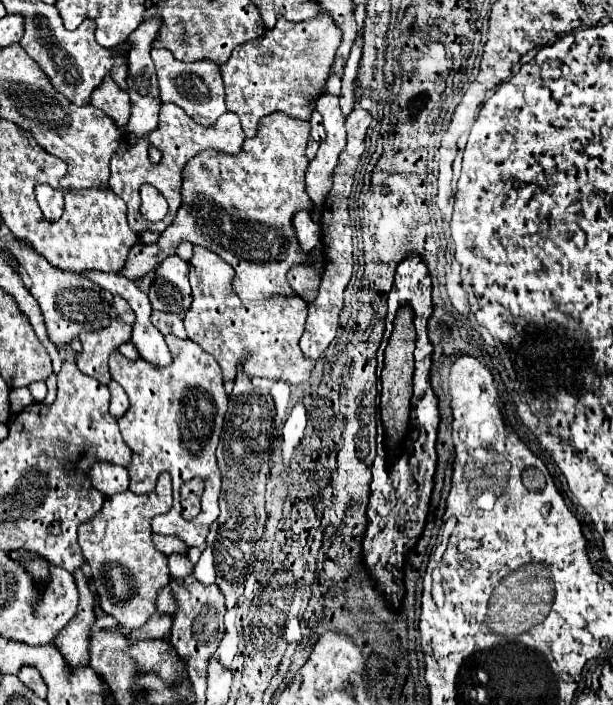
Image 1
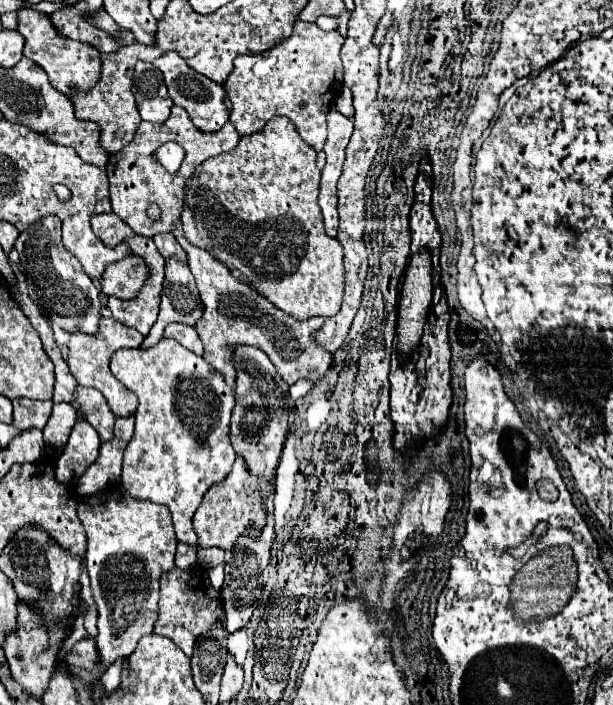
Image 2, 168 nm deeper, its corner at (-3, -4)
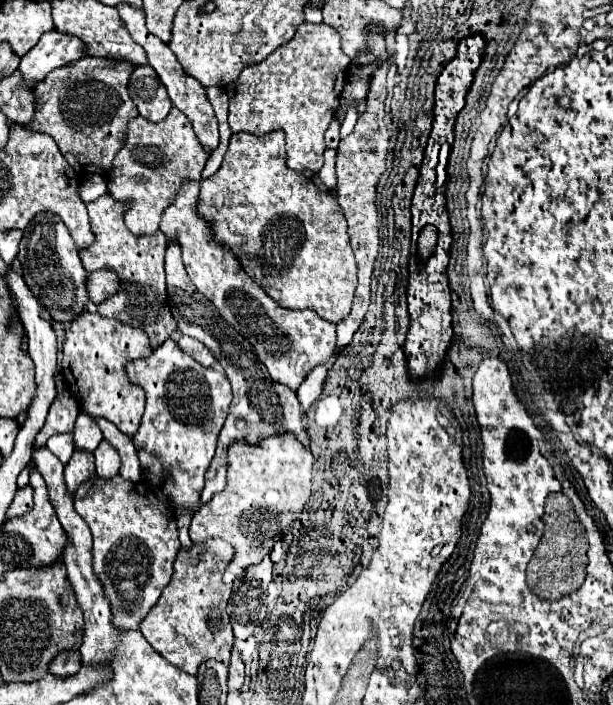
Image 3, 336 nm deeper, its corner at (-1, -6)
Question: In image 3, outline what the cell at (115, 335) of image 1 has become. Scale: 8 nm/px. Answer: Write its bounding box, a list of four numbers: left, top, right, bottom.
[61,311,149,435]

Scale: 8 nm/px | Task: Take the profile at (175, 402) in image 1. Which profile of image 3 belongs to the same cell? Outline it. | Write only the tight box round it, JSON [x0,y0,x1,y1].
[125,339,231,517]

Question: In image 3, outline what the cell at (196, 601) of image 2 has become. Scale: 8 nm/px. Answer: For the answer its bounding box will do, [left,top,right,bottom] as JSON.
[141,539,233,675]

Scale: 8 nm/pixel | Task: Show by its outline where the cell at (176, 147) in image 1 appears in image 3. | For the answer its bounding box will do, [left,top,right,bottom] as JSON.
[107,107,209,235]

